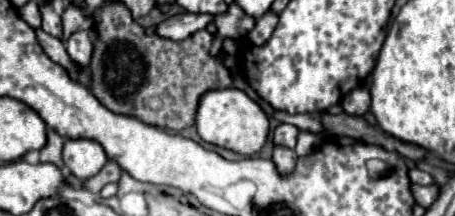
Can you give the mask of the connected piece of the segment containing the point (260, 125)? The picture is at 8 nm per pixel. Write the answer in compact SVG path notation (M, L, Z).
M237 88L211 90L199 102L197 132L203 142L233 150L243 156L253 156L267 144L269 118L265 116L265 112L259 108L257 102L253 102L245 92Z

